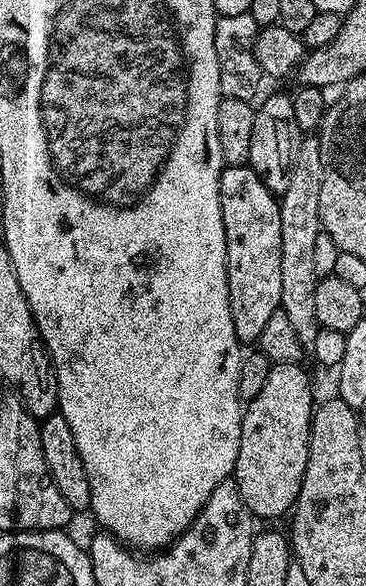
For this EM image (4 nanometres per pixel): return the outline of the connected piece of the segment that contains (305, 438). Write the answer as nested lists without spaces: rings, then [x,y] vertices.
[[[297,361],[271,364],[264,388],[249,398],[244,405],[240,427],[240,451],[236,455],[232,479],[240,491],[240,499],[244,499],[248,511],[258,519],[282,516],[285,518],[293,510],[300,495],[310,454],[310,421],[314,418],[316,408],[316,400],[314,401],[310,391],[310,377],[302,367]]]

